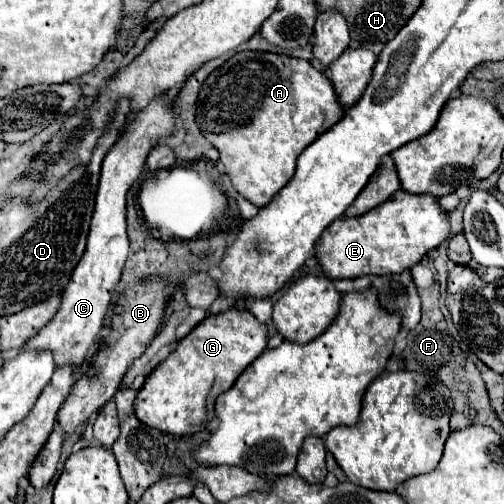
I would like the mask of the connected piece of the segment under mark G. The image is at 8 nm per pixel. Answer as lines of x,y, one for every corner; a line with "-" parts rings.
228,310
204,318
176,344
138,390
134,408
138,420
164,434
192,436
208,420
206,400
214,386
220,388
220,394
230,390
244,368
266,350
266,340
268,328
248,310

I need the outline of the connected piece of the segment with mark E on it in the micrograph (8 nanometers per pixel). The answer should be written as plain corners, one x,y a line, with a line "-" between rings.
398,190
378,208
358,218
340,218
328,226
316,242
314,258
332,280
400,274
418,264
428,250
446,240
448,230
448,214
438,206
434,196
416,196

